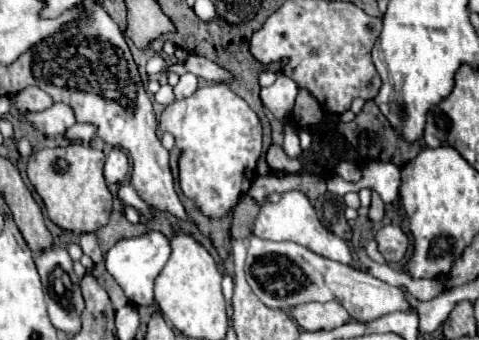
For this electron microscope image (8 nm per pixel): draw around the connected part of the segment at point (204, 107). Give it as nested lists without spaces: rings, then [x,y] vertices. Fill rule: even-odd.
[[[213,83],[207,87],[199,87],[191,97],[181,101],[173,101],[167,105],[159,119],[159,131],[171,133],[175,137],[175,145],[181,149],[179,155],[179,185],[187,199],[191,199],[205,217],[223,219],[227,217],[239,199],[249,191],[255,179],[257,159],[261,157],[261,121],[255,111],[241,99],[237,93],[231,91],[225,83]]]

